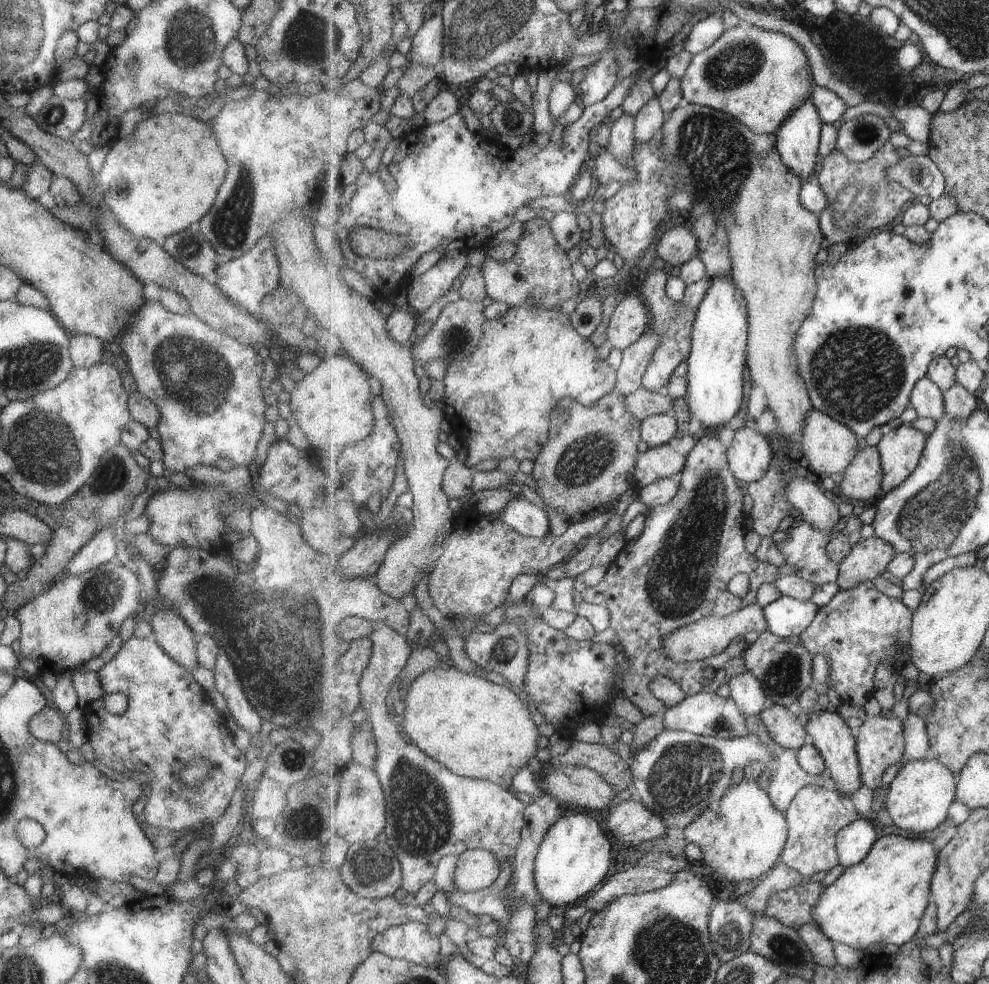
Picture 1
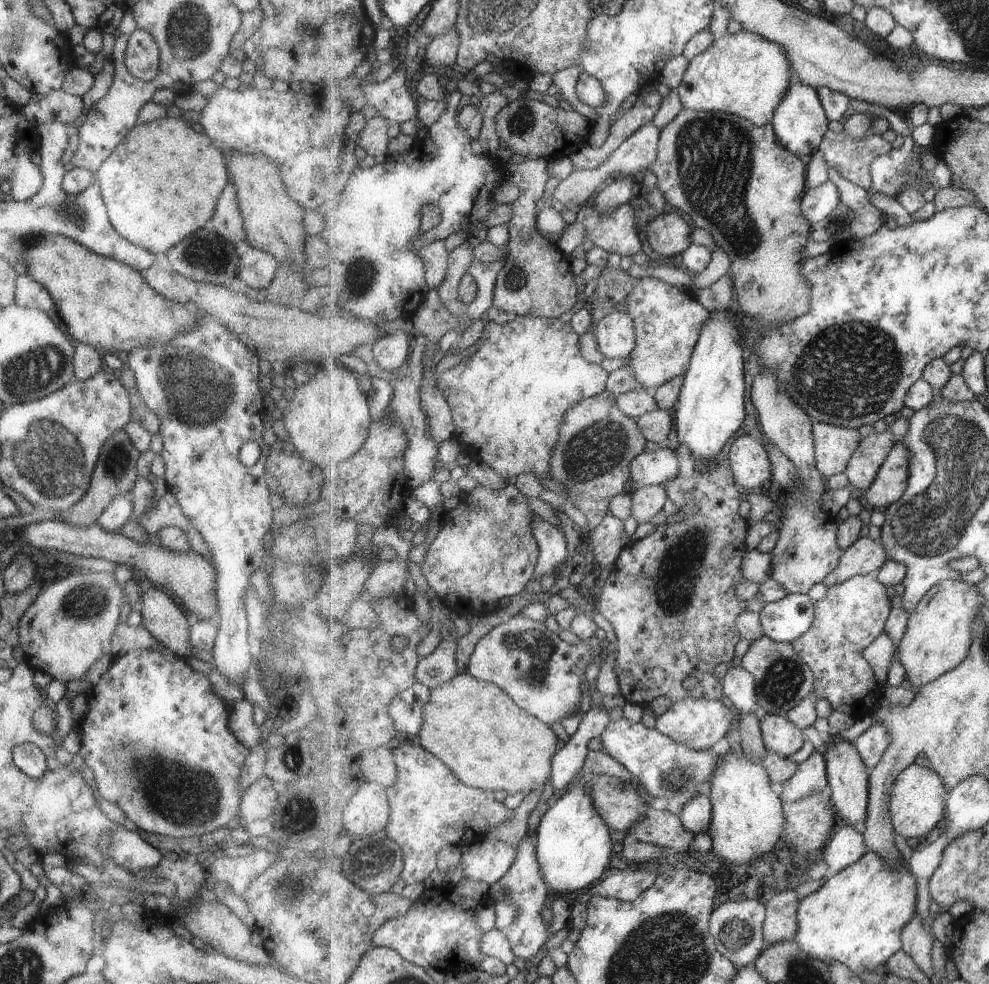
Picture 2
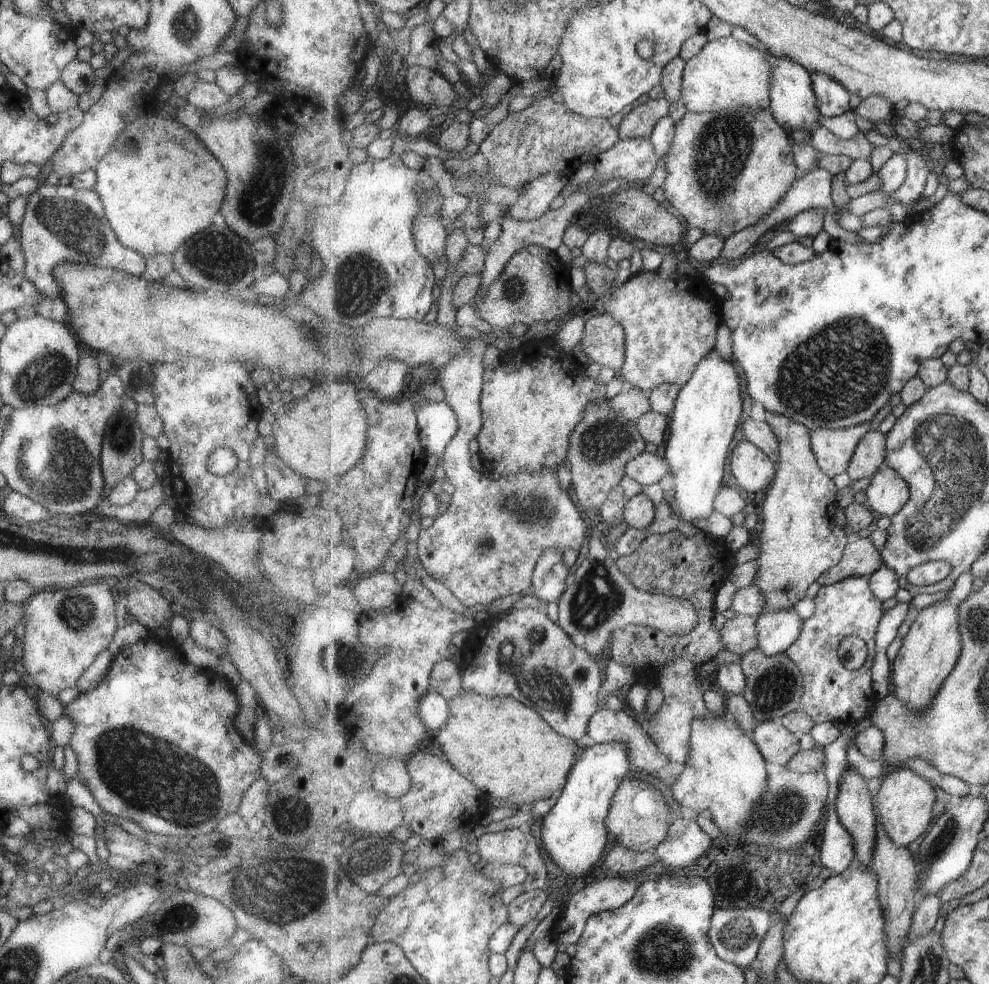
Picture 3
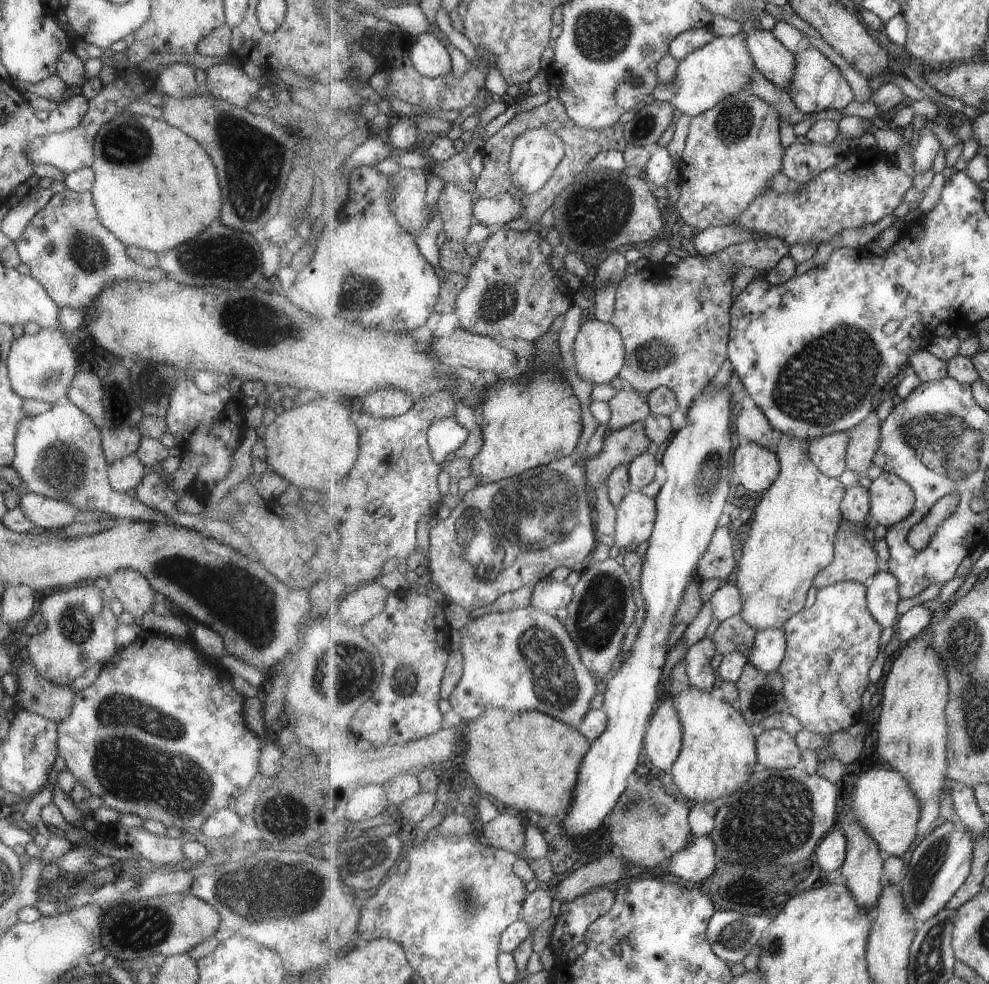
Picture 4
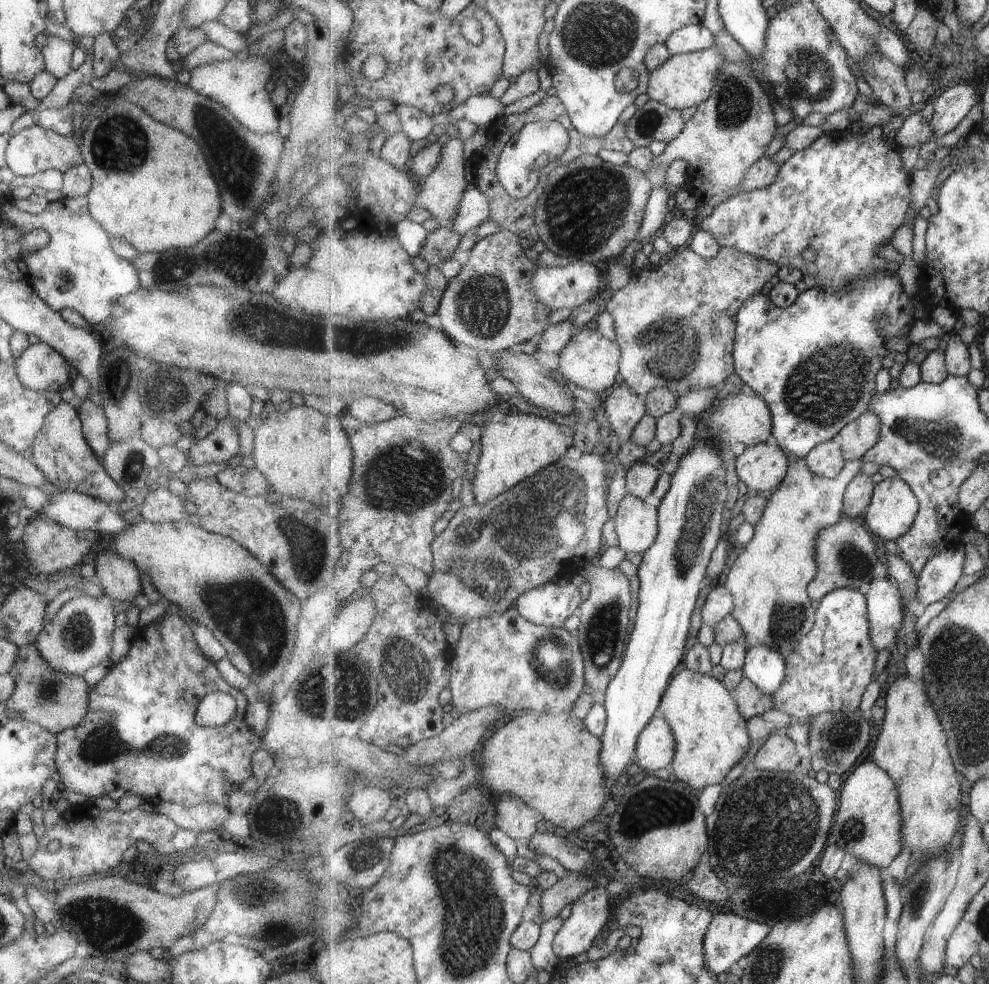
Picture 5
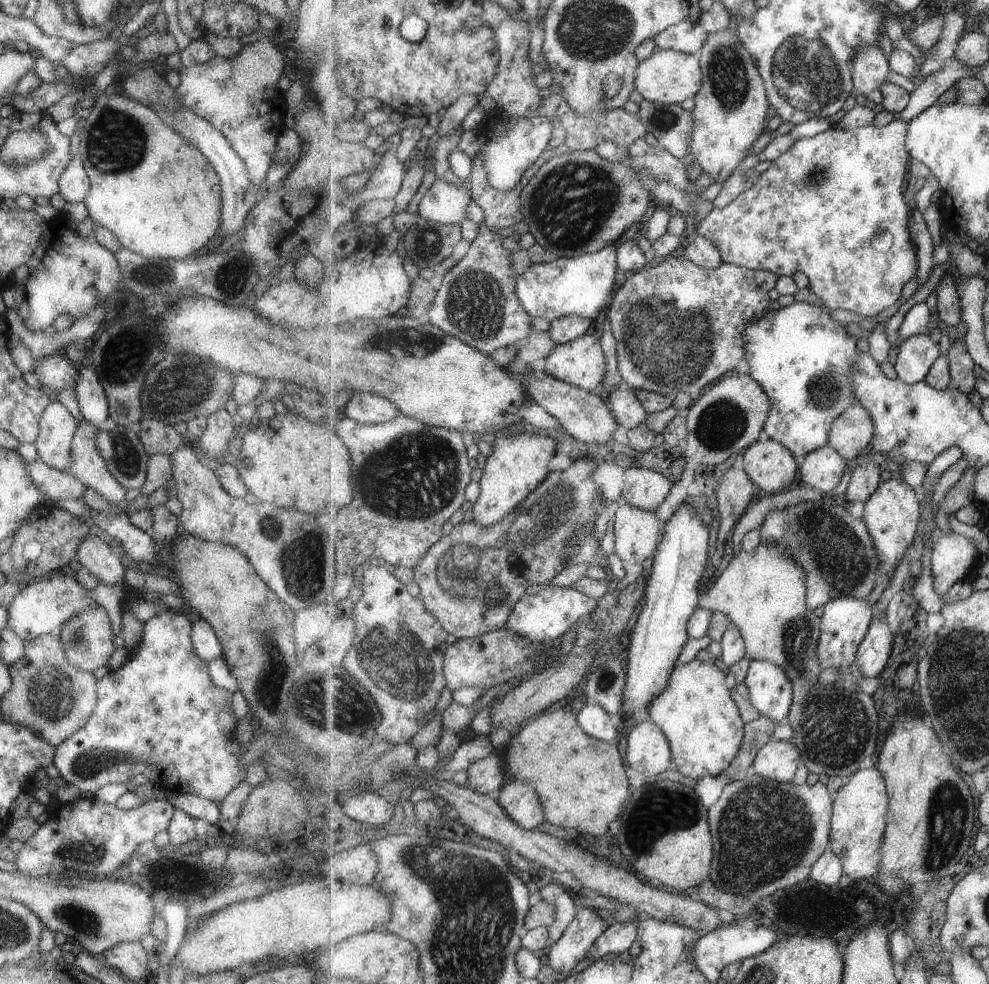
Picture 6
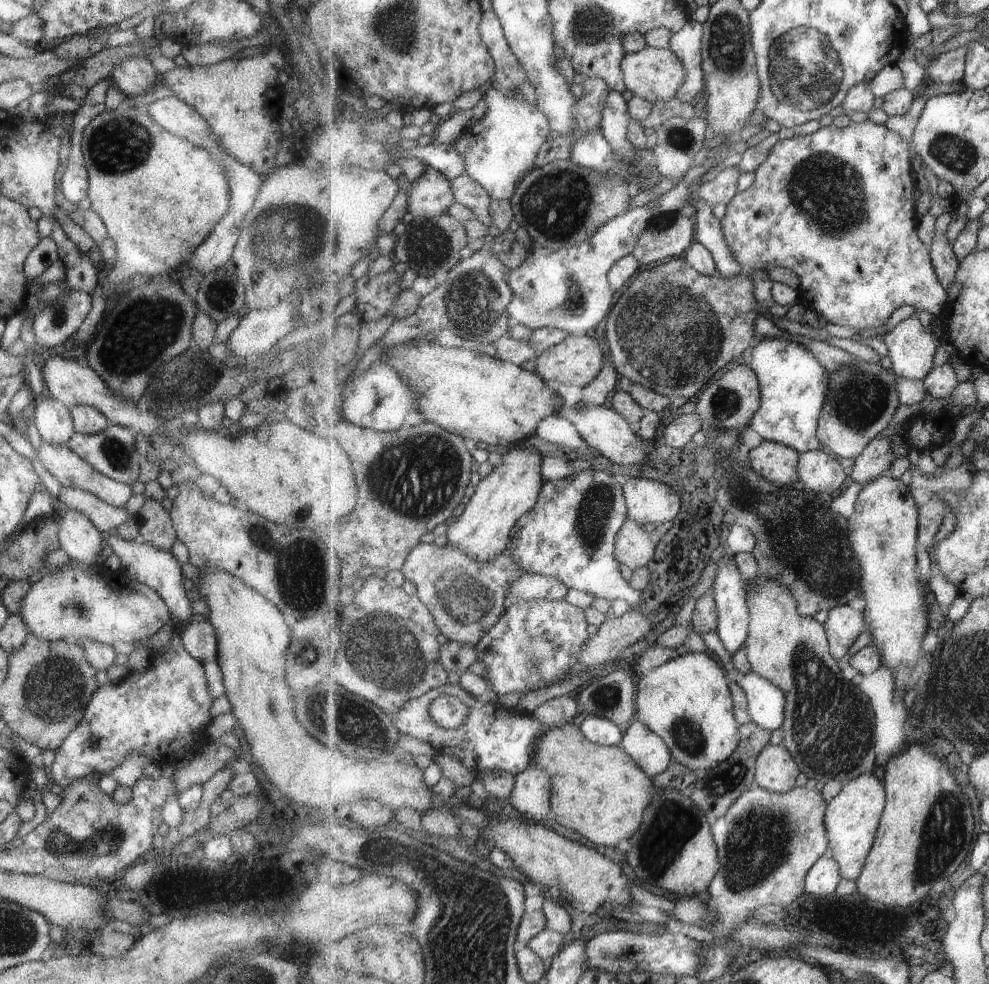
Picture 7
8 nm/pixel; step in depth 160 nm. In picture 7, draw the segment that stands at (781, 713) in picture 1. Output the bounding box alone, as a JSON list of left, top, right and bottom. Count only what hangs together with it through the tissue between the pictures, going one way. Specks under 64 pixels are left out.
[756,744,799,792]

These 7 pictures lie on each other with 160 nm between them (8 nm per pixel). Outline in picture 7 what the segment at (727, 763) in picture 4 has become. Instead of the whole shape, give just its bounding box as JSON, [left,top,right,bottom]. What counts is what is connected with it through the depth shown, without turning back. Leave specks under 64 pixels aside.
[636,650,740,774]

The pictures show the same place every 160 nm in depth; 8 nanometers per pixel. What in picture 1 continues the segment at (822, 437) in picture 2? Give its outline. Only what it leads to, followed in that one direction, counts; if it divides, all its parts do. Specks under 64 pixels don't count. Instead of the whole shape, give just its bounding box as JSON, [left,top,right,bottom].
[799,407,859,477]

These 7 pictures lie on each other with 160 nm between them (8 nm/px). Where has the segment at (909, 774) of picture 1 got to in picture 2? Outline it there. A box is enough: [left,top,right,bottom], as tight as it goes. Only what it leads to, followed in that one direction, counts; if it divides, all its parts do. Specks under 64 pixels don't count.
[890,763,949,838]

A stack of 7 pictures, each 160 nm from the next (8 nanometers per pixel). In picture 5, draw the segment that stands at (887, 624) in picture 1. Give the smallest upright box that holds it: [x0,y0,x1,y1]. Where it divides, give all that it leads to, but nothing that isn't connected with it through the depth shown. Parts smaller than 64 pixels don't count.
[775,588,878,725]

